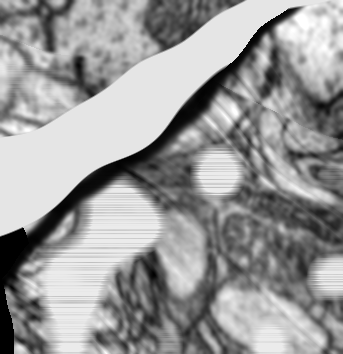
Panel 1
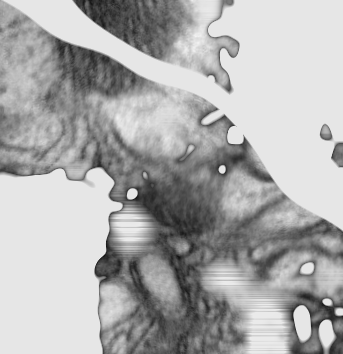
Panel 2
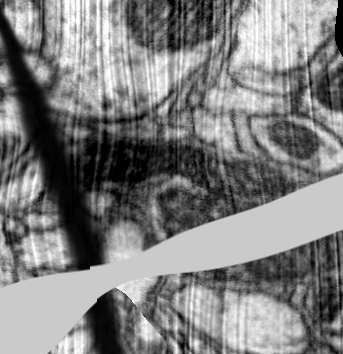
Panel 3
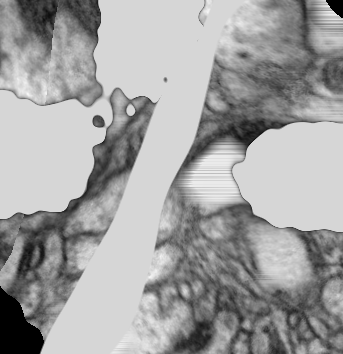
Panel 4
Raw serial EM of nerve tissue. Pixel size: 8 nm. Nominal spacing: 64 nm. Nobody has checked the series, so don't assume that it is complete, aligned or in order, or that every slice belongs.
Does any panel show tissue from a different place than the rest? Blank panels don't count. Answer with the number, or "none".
none

